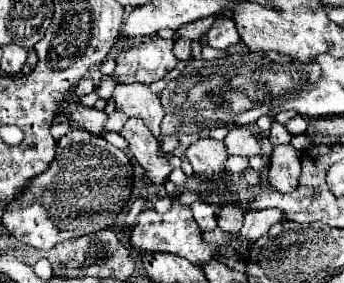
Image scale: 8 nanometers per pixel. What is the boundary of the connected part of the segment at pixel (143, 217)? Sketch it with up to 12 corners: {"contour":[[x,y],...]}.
{"contour":[[190,207],[140,213],[138,253],[172,253],[194,265],[216,257]]}

